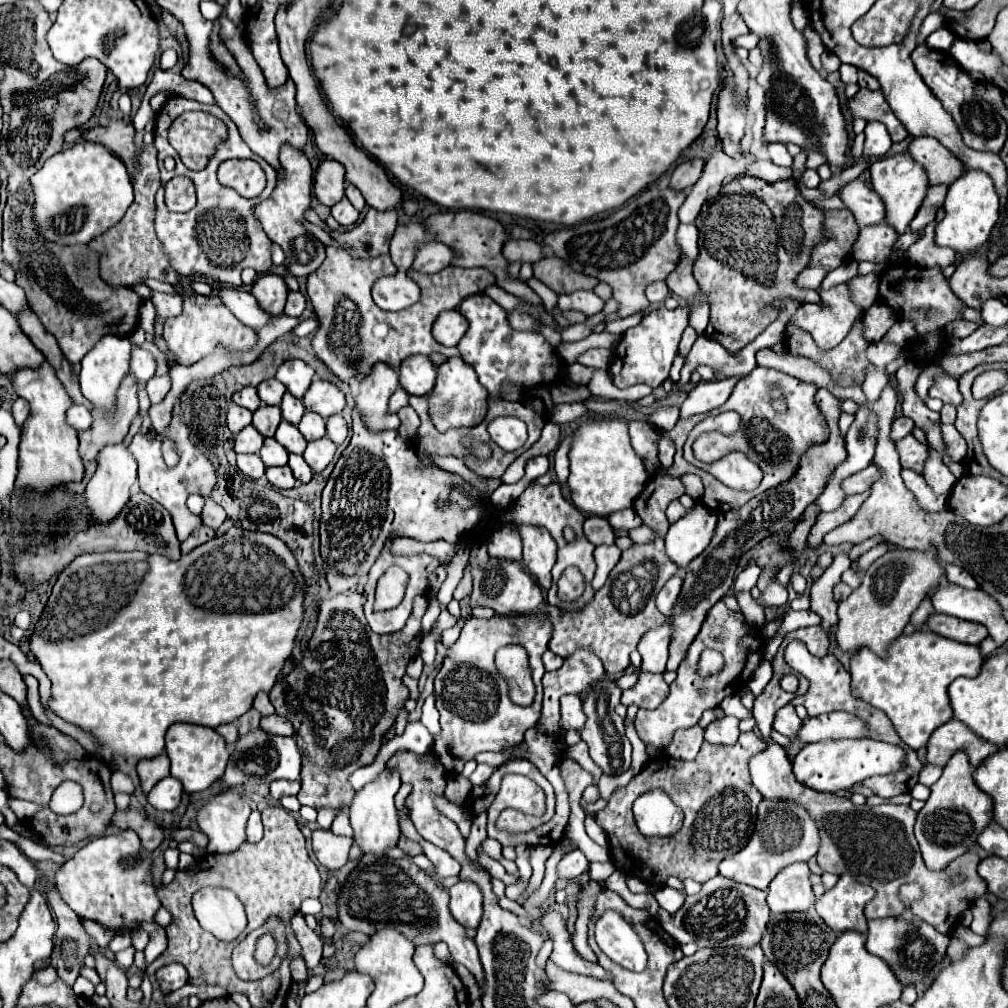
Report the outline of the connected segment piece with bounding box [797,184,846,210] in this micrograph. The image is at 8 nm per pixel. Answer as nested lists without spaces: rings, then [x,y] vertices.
[[[797,184],[801,195],[820,209],[844,209],[846,208],[838,195],[827,197],[819,188],[807,188],[804,185]]]

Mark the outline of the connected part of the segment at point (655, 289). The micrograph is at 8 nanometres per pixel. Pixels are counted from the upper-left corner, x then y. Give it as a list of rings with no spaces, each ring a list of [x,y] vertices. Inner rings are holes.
[[[653,283],[647,287],[647,299],[657,305],[657,303],[663,303],[665,297],[669,295],[669,287],[665,283]]]

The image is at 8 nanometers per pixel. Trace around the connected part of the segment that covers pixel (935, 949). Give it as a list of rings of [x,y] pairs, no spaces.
[[[871,919],[869,921],[869,933],[867,933],[867,951],[885,959],[887,965],[895,971],[899,981],[903,985],[917,983],[925,977],[925,973],[943,959],[947,947],[949,947],[949,935],[941,935],[931,925],[919,921],[919,919]]]

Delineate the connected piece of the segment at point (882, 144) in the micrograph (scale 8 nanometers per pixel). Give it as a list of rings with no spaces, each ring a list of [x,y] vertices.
[[[879,121],[867,123],[863,155],[865,157],[883,157],[889,151],[889,147],[891,147],[891,137],[889,137],[885,125]]]

